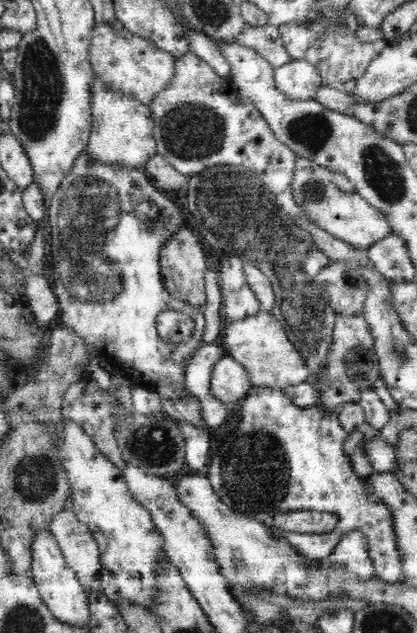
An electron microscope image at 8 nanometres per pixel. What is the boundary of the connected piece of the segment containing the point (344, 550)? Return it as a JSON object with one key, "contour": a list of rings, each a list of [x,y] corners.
{"contour":[[[360,530],[344,534],[331,554],[327,558],[320,558],[319,563],[329,569],[347,569],[364,581],[375,576],[374,562],[368,553],[368,540],[364,540],[364,532]]]}

